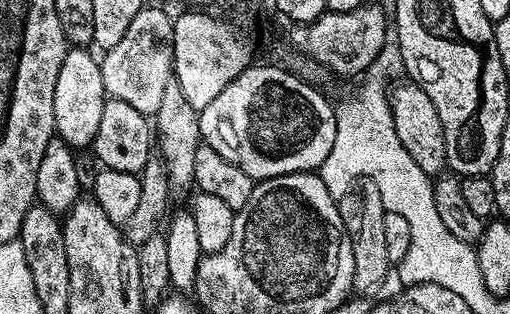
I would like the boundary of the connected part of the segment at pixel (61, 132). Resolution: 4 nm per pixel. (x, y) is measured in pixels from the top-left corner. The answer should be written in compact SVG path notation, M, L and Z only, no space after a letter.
M83 47L66 50L63 65L59 65L59 81L55 81L53 129L56 138L62 139L72 149L85 149L92 144L95 133L99 133L99 121L103 118L107 98L98 56L91 52Z

